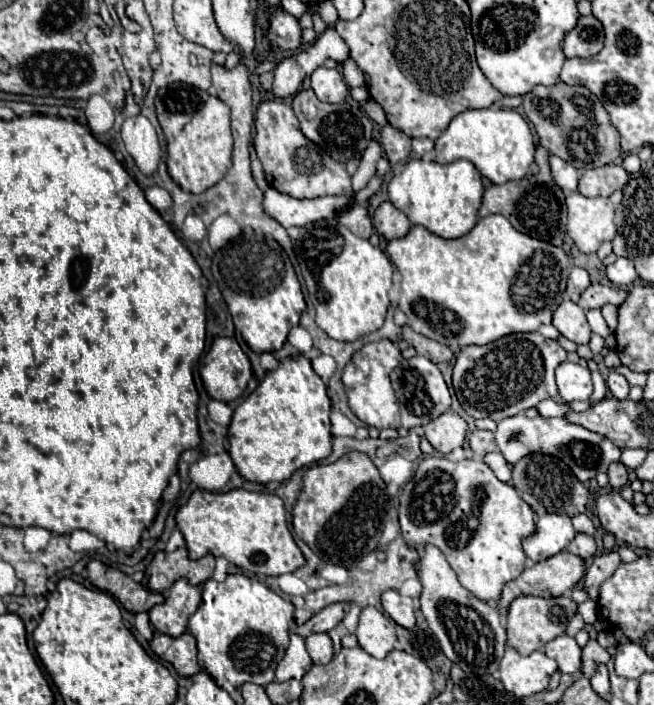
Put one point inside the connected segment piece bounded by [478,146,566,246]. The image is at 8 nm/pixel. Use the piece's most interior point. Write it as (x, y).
(535, 205)

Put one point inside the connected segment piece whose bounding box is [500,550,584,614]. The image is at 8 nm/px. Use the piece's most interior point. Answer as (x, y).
(555, 576)

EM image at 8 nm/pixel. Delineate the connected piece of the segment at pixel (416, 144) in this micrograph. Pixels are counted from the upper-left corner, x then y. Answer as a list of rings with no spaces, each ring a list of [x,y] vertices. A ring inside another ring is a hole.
[[[412,138],[412,150],[418,156],[424,156],[426,152],[430,152],[434,148],[434,142],[430,138]]]

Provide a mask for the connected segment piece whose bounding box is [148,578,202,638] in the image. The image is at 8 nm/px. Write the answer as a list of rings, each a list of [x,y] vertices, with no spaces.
[[[180,578],[164,592],[164,598],[164,604],[158,604],[148,612],[150,622],[158,632],[176,638],[186,632],[188,618],[198,610],[202,596],[196,586]]]

